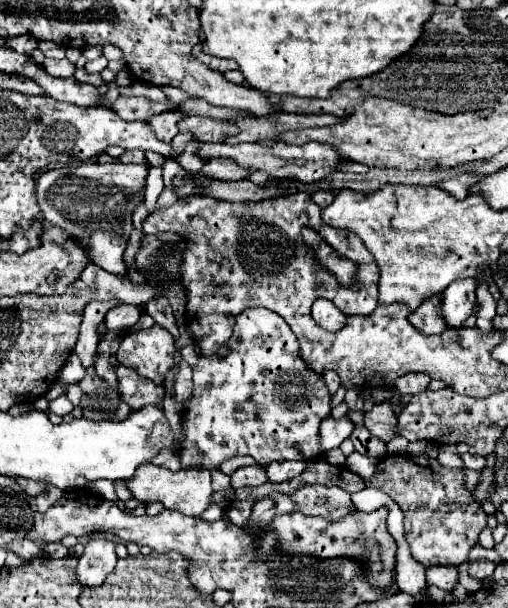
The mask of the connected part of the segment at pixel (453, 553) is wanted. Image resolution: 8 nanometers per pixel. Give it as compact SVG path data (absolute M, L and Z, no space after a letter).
M393 455L393 485L387 483L385 491L397 499L405 513L405 537L419 563L431 567L469 561L471 547L477 545L479 533L487 527L487 513L465 489L463 469L441 467L427 455Z

